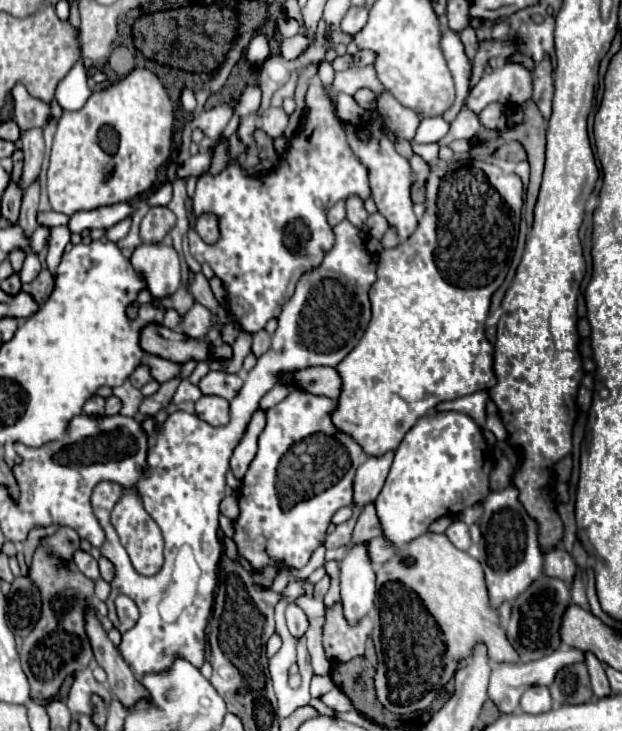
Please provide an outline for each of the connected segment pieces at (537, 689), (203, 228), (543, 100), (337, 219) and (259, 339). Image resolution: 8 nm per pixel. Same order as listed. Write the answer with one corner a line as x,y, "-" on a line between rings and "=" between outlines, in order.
532,686
522,694
520,708
526,714
544,714
544,710
552,710
550,690
546,686
=
202,214
196,222
196,232
200,238
208,244
214,244
218,240
218,220
214,214
=
544,58
534,68
534,94
532,94
532,100
538,104
538,108
540,108
540,112
546,120
552,114
552,96
554,96
552,66
550,66
550,60
=
340,200
340,202
336,202
336,204
328,210
328,222
330,222
330,226
336,226
336,224
340,224
344,218
346,218
346,200
=
260,330
254,334
254,342
252,342
252,354
256,358
260,358
266,352
266,336
270,336
266,330

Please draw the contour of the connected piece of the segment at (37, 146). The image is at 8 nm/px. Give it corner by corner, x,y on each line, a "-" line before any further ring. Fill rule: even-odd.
33,128
22,133
22,151
24,154
24,164
22,176
18,180
18,186
26,190
36,178
38,178
42,162
44,159
45,144
43,139
43,130
-
34,138
34,140
32,140
-
38,138
38,142
36,142

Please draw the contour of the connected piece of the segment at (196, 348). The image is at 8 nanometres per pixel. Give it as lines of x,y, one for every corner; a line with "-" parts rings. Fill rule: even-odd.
148,324
140,332
140,348
148,354
156,354
160,358
172,360
176,364
184,364
186,360
216,360
216,358
232,358
232,348
228,344
218,344
214,352
208,352
206,340
192,340
182,332
170,330
162,324
-
190,350
190,354
188,354

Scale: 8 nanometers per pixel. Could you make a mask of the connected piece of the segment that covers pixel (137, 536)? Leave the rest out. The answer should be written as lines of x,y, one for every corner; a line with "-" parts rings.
118,500
118,504
114,506
111,512
111,523
116,528
120,542
126,548
136,572
140,572
144,576
156,574
164,562
164,558
162,558
164,538
162,538
160,528
156,526
156,522
142,508
142,502
140,500

